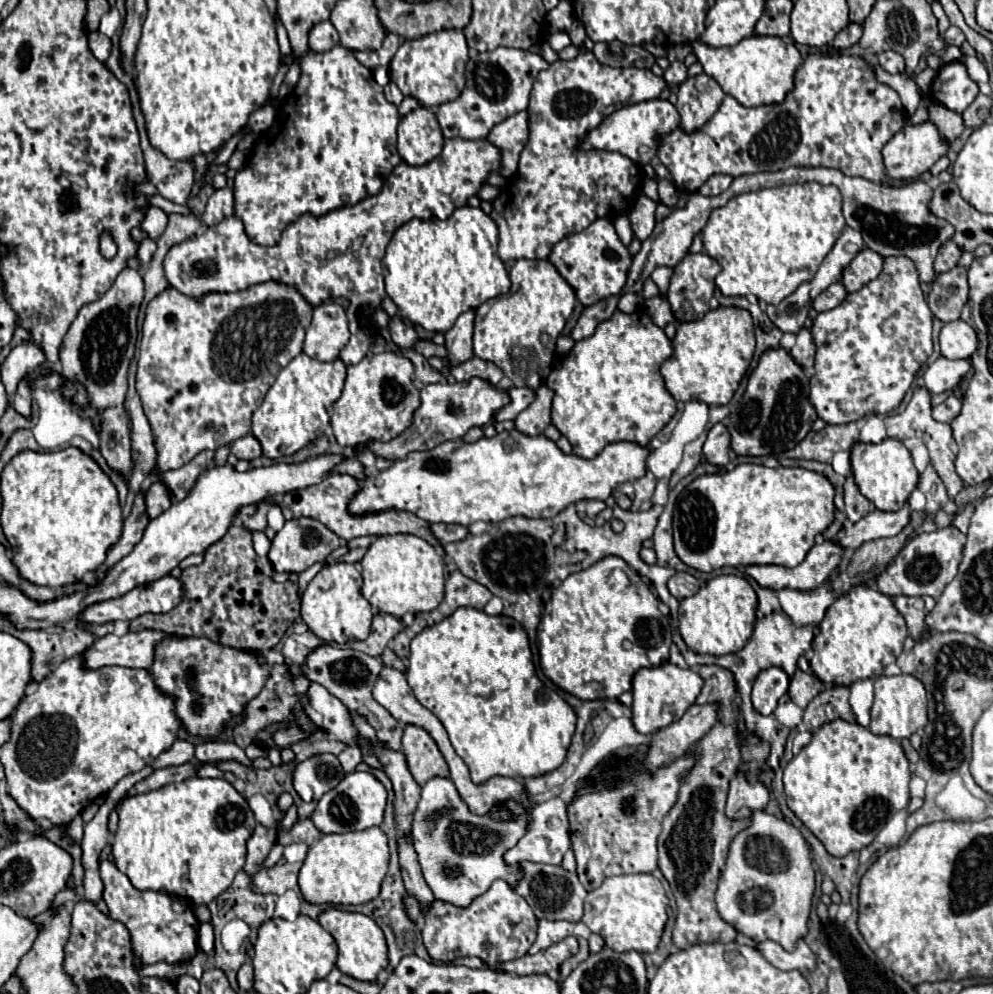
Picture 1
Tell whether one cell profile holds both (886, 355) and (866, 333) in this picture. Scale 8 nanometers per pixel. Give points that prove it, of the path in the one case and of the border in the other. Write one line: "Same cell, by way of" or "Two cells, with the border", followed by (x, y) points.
Same cell, by way of (877, 342)

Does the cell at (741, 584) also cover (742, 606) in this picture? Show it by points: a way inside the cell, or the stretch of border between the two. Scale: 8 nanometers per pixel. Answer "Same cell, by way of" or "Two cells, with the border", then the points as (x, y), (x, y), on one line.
Same cell, by way of (748, 601)

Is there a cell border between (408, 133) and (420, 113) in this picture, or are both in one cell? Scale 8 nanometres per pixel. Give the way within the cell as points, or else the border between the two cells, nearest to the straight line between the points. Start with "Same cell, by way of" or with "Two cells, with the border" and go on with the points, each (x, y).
Same cell, by way of (412, 122)

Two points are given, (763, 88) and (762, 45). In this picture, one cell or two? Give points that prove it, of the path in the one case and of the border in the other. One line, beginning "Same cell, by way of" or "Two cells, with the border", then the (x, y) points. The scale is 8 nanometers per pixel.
Same cell, by way of (760, 76), (754, 47)

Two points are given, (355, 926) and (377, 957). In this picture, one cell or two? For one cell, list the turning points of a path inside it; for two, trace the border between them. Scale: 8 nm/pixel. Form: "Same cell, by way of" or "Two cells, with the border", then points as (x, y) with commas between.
Same cell, by way of (364, 945)

